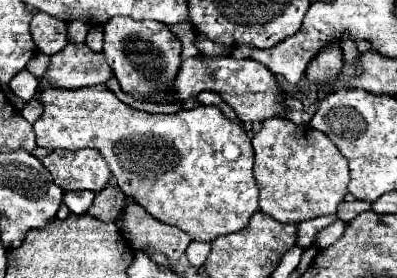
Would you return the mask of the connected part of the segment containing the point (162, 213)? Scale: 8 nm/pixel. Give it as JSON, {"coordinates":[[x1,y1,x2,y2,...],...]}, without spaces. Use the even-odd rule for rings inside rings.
{"coordinates":[[45,80,39,84,39,102,43,104,45,110,43,110,41,118,33,124,33,130,37,134,37,146,47,148,47,150,71,150,71,152,73,150,81,150,81,148,97,148,101,152,101,156,105,158,105,162,109,164,111,174,115,176,119,188,125,194,133,196,153,218,157,218,163,224,171,224,171,226,181,228,193,240,203,240,203,242,209,240,211,242,217,236,225,236,225,234,237,232,237,230,245,228,245,224,249,224,251,216,259,210,259,188,257,188,255,178,253,178,253,146,251,146,251,138,247,136,247,132,243,130,241,124,235,124,229,118,225,118,223,112,217,106,195,106,191,110,183,110,183,112,177,112,177,114,149,114,149,112,135,110,135,108,123,104,105,84,95,84,95,86,69,90,69,88,51,86]]}

